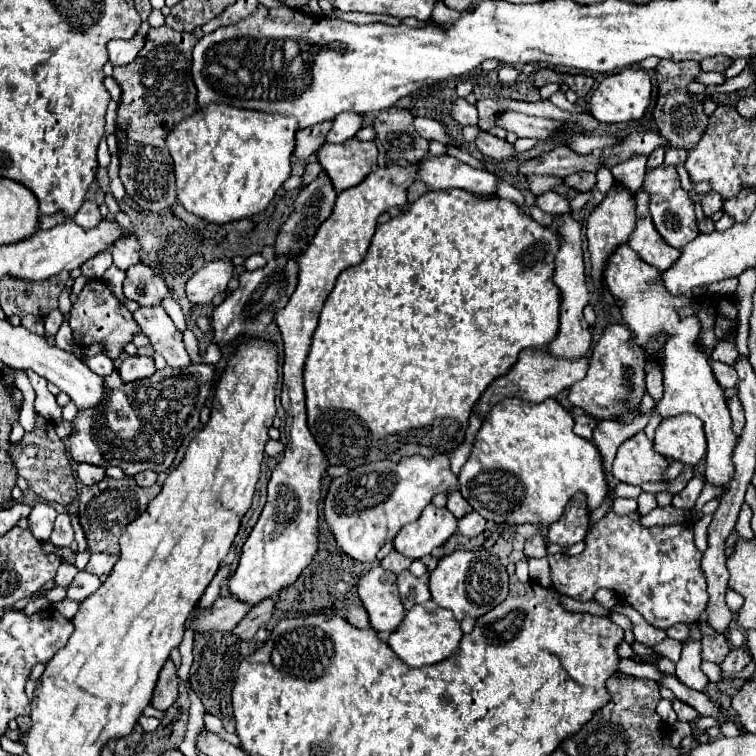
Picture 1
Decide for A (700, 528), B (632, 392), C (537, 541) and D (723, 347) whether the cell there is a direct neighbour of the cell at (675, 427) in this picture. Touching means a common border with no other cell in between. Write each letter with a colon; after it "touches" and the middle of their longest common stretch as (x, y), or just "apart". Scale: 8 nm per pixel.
A: apart
B: apart
C: apart
D: apart

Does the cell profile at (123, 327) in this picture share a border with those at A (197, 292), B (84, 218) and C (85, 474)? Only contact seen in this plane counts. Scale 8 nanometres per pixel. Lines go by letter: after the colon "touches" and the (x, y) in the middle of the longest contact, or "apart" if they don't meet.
A: apart
B: apart
C: apart

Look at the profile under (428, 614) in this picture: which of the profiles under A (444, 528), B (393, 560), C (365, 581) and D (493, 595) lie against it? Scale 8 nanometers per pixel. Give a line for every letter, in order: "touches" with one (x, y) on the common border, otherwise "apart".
A: apart
B: apart
C: touches (398, 624)
D: touches (445, 608)

